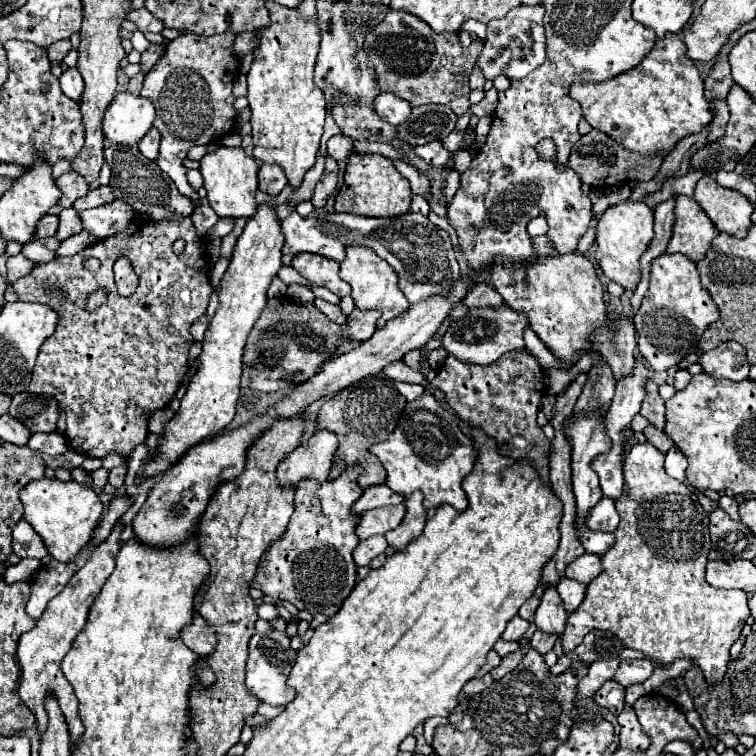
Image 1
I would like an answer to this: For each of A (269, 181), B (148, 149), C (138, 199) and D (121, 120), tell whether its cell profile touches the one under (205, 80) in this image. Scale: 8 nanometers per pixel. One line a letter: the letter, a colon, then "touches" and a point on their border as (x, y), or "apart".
A: apart
B: touches (159, 141)
C: touches (174, 184)
D: touches (153, 104)

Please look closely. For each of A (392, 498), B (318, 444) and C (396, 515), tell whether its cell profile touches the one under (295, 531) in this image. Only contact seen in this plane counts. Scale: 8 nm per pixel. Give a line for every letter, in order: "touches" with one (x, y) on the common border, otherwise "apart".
A: touches (353, 503)
B: touches (310, 478)
C: touches (355, 531)

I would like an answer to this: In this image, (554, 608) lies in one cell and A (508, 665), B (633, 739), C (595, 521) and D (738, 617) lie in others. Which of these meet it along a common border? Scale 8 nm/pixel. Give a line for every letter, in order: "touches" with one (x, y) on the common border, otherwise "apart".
A: apart
B: apart
C: apart
D: touches (565, 625)

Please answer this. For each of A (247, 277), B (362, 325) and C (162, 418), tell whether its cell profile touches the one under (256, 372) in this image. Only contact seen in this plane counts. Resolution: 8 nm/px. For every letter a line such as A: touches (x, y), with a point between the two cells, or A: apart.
A: touches (246, 340)
B: touches (343, 333)
C: apart

